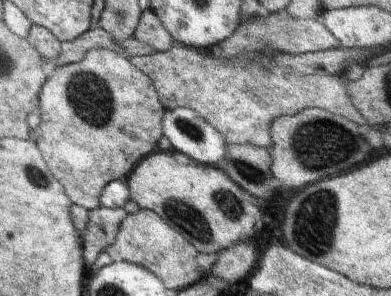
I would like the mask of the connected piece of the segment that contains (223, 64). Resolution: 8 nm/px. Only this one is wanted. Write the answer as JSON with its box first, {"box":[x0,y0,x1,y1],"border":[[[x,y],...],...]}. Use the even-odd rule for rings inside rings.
{"box":[127,43,368,150],"border":[[[179,43],[165,52],[156,52],[146,56],[129,55],[127,59],[151,80],[159,101],[166,110],[178,107],[193,110],[198,116],[209,122],[225,138],[227,143],[249,144],[268,150],[273,146],[273,138],[271,138],[273,121],[283,116],[295,116],[295,114],[310,107],[324,109],[338,116],[345,116],[351,122],[355,122],[359,128],[368,125],[367,120],[361,116],[361,112],[353,106],[353,102],[349,98],[349,92],[347,92],[349,79],[345,72],[335,75],[301,76],[301,74],[295,74],[291,68],[277,64],[277,60],[275,60],[277,54],[279,54],[277,50],[267,48],[261,52],[241,52],[233,58],[217,58],[210,51],[205,56],[205,54],[201,54],[201,49]],[[255,54],[263,56],[265,62],[261,64],[261,62],[253,60]]]}

